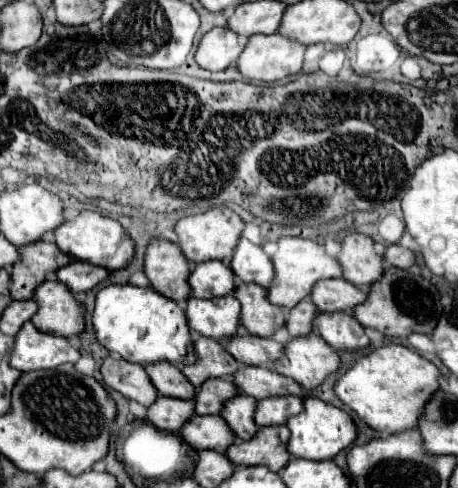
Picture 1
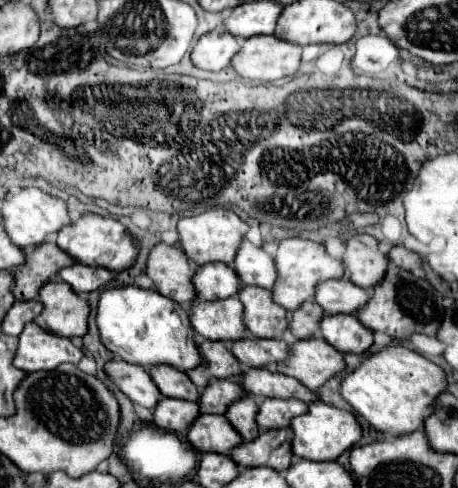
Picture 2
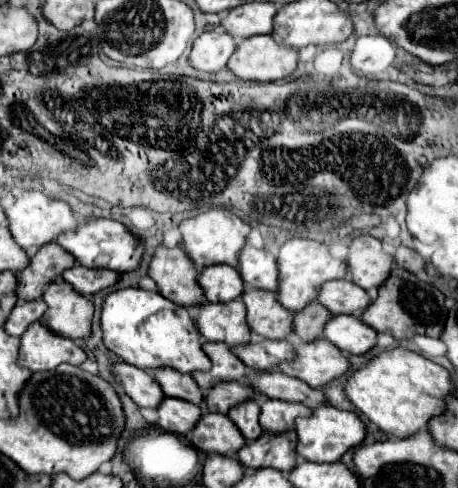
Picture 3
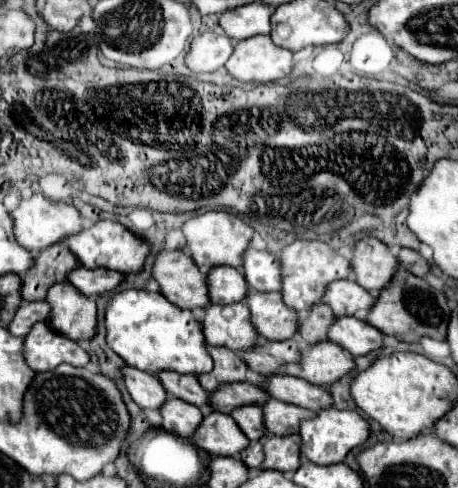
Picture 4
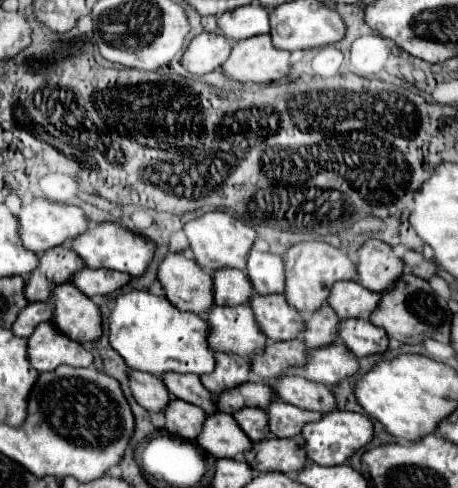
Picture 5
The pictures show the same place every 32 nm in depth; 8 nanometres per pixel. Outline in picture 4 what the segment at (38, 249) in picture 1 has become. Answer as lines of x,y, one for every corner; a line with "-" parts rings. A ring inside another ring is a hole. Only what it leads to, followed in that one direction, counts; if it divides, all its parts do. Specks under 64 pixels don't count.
54,244
52,248
36,254
36,264
22,278
22,298
26,302
44,300
52,284
64,282
68,272
72,272
80,262
76,256
64,248
64,244

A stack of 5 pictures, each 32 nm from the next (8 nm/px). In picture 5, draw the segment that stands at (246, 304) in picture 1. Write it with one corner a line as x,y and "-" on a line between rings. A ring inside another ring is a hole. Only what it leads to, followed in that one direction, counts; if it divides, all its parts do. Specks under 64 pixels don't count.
254,294
250,306
256,314
258,324
262,326
262,332
274,342
292,340
304,332
302,314
284,300
284,294

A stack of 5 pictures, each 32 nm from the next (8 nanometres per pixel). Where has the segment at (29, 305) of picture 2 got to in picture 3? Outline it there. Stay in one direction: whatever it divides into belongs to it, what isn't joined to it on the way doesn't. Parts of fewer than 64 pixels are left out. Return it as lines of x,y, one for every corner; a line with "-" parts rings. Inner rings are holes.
34,300
34,302
18,302
16,308
12,310
4,330
10,334
10,336
22,336
24,328
28,328
28,324
40,320
46,312
46,304
44,300

